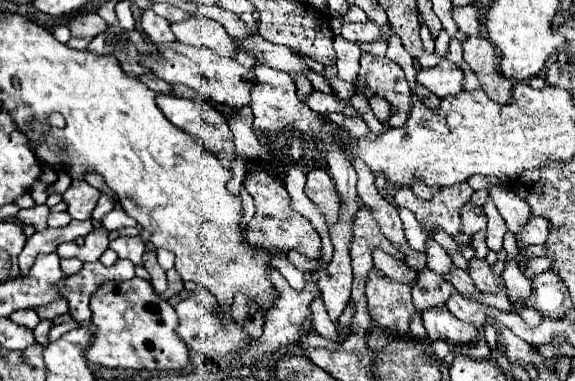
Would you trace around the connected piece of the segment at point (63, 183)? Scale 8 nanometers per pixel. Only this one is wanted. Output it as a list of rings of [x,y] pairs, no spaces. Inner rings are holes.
[[[63,169],[57,181],[53,185],[48,187],[47,194],[51,195],[52,193],[57,193],[62,195],[66,191],[66,189],[68,189],[71,183],[72,183],[72,178]]]

